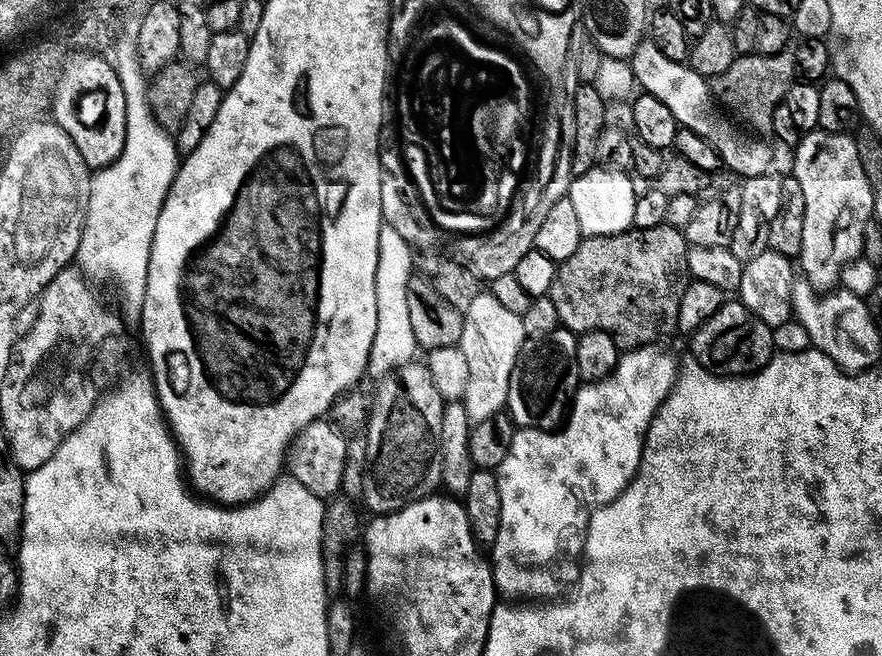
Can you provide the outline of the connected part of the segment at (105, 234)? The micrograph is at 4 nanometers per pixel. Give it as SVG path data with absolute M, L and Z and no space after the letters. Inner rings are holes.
M128 72L119 74L128 111L126 146L118 162L99 169L93 175L88 217L76 262L79 269L93 281L110 278L120 280L121 294L138 312L144 307L148 289L158 218L162 218L164 203L172 183L176 181L176 173L180 171L182 157L173 133L168 133L152 113L154 104L147 100L145 89L148 80L136 84L136 80L146 78L145 73L138 76L128 76Z

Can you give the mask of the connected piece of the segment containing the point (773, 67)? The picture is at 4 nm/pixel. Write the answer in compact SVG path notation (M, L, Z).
M789 50L773 56L751 55L741 55L726 74L714 80L714 96L725 109L728 107L733 112L731 115L737 121L745 120L756 131L753 133L764 134L760 132L768 132L775 126L776 111L779 108L781 111L787 101L788 91L797 79L796 54Z

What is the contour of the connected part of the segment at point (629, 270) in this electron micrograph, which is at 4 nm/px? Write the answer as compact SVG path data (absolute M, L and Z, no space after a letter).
M667 224L657 228L641 228L621 236L589 236L578 246L574 258L559 265L550 297L557 307L560 324L575 334L605 332L616 339L622 350L659 345L677 335L679 310L684 292L690 285L688 252L685 233Z

